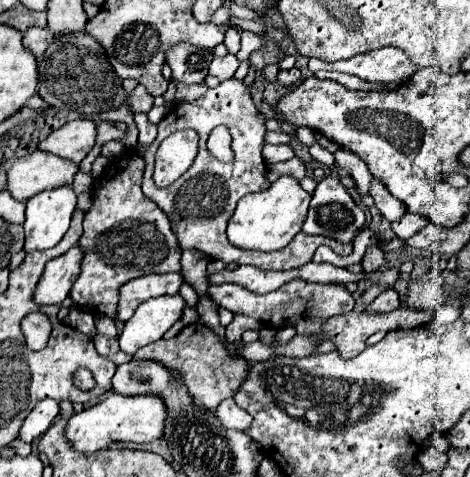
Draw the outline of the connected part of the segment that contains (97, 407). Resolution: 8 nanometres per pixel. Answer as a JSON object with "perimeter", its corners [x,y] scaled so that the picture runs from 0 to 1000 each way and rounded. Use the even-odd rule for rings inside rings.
{"perimeter":[[[234,826],[217,843],[183,855],[170,868],[157,868],[145,885],[140,914],[166,948],[204,948],[230,939],[234,927],[323,927],[349,918],[357,864],[345,830],[298,826],[298,830],[260,830]]]}

